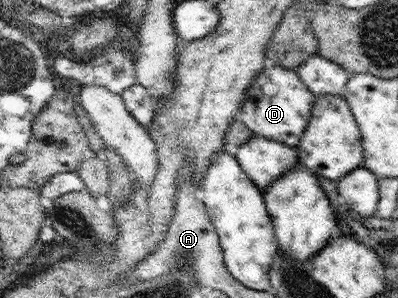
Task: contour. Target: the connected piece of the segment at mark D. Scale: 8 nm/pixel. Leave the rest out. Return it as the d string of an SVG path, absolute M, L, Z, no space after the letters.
M267 62L248 89L237 118L253 133L296 149L308 126L315 99L315 94L300 80L297 71Z

